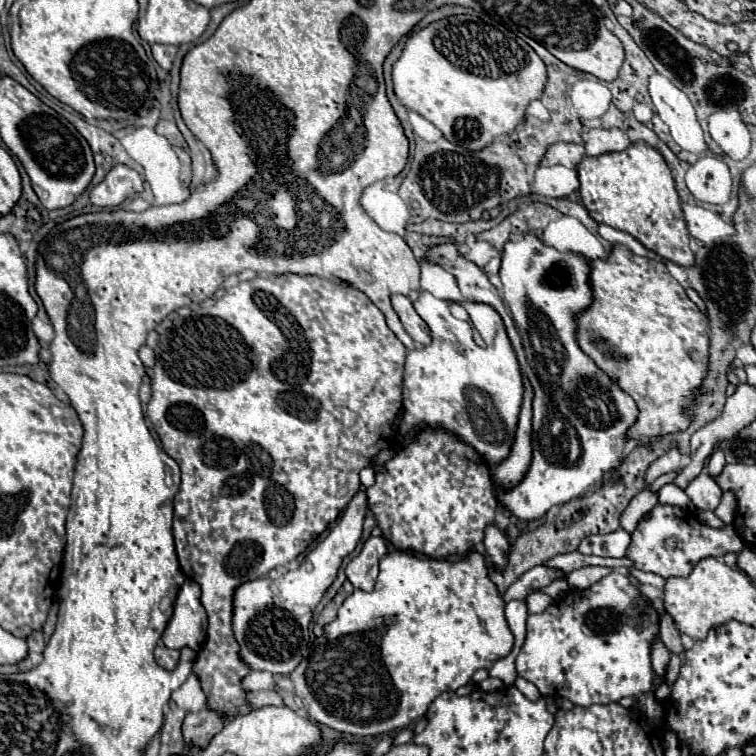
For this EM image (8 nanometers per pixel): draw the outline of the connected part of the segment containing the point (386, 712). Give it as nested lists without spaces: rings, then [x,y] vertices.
[[[389,552],[381,558],[379,564],[379,578],[375,582],[375,588],[371,592],[363,592],[363,590],[355,590],[339,608],[337,618],[325,626],[325,636],[323,640],[317,640],[319,644],[313,646],[313,652],[317,656],[309,656],[307,660],[303,660],[293,672],[291,672],[291,680],[295,684],[295,696],[303,702],[303,706],[307,708],[307,714],[313,722],[329,726],[337,732],[347,732],[347,734],[355,734],[355,736],[379,736],[379,734],[387,734],[393,730],[401,730],[405,726],[409,726],[411,722],[415,722],[417,718],[423,718],[429,704],[443,692],[449,690],[457,690],[461,686],[465,686],[471,676],[479,670],[479,668],[491,668],[499,658],[507,656],[513,648],[513,634],[505,622],[503,616],[503,608],[505,602],[501,598],[501,594],[497,592],[497,586],[487,578],[487,568],[485,568],[485,558],[479,552],[471,552],[467,556],[467,562],[429,562],[423,556],[415,556],[411,552]]]

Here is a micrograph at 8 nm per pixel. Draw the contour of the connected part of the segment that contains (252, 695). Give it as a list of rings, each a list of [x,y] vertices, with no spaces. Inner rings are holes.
[[[249,692],[249,704],[253,708],[265,708],[265,706],[283,706],[283,698],[279,692]]]

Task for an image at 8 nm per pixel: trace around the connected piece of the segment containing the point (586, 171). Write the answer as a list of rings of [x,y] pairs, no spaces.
[[[637,142],[621,152],[585,156],[577,170],[581,180],[579,192],[593,220],[635,236],[649,250],[657,252],[659,256],[671,262],[677,262],[685,268],[693,266],[695,258],[689,248],[691,236],[683,220],[675,180],[671,176],[667,162],[655,148]]]

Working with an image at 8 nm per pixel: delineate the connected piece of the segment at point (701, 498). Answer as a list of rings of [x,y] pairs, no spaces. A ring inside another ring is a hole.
[[[705,472],[697,476],[697,480],[693,480],[693,484],[689,484],[685,492],[699,510],[715,510],[723,496],[723,490],[719,488],[719,484]]]

